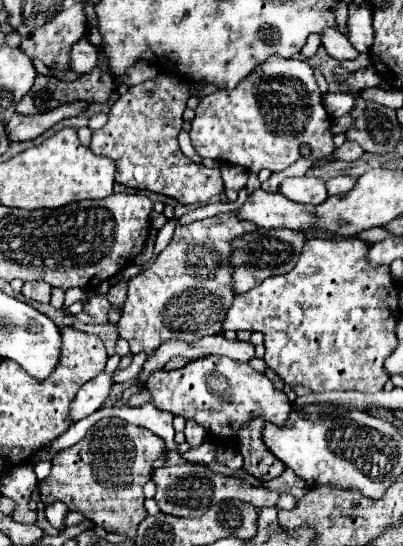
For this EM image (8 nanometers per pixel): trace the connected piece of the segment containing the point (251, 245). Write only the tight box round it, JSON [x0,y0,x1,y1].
[232,229,306,295]

